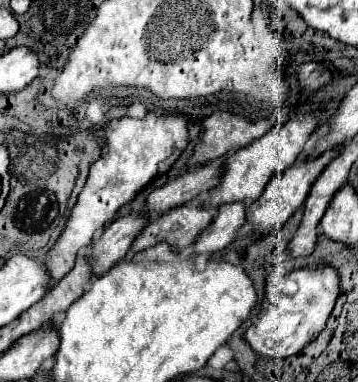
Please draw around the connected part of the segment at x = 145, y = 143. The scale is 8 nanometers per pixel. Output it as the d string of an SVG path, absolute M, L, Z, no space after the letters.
M150 111L144 119L114 119L104 131L100 131L100 135L104 137L108 153L92 163L88 181L80 191L56 245L44 259L44 263L48 263L48 271L52 271L52 281L60 281L74 267L76 253L92 241L98 229L116 217L122 205L130 203L156 175L168 171L168 167L178 159L188 141L188 117L156 115Z

